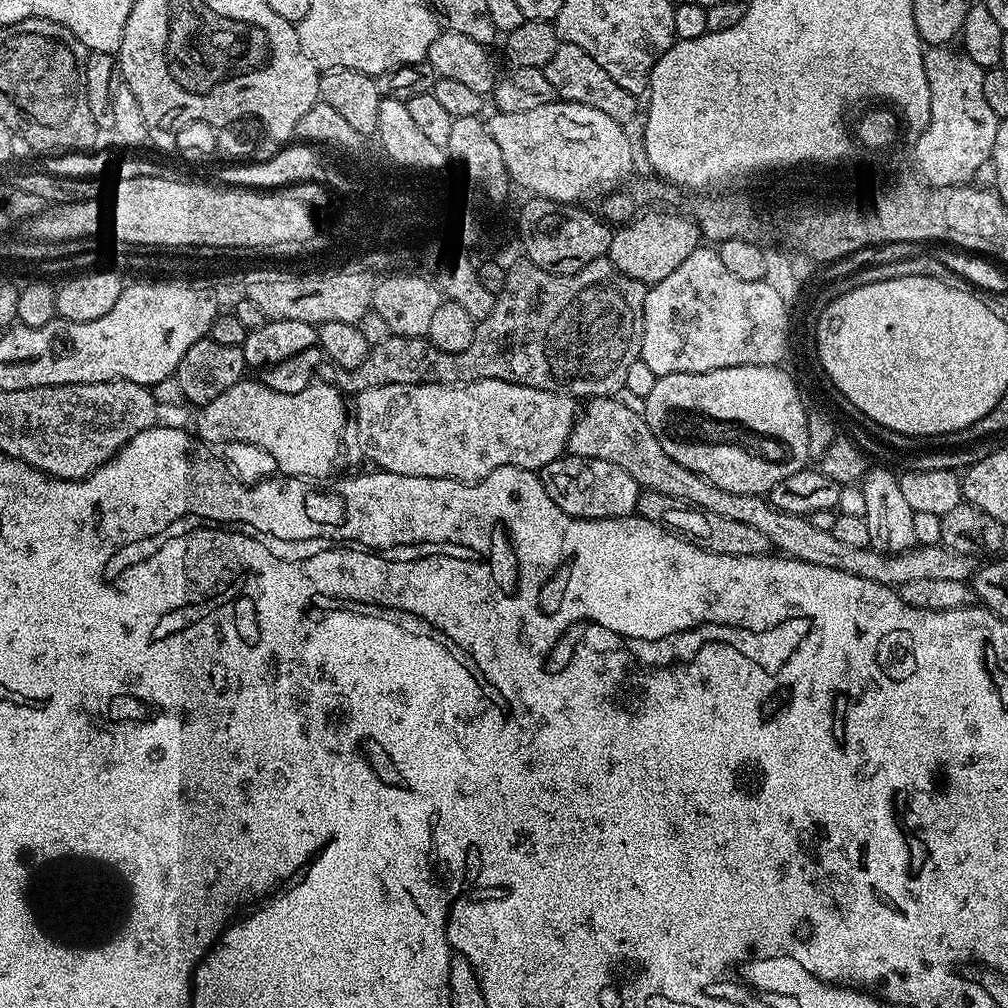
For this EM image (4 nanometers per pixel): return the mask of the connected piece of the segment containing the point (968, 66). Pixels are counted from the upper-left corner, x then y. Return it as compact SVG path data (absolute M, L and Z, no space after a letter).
M932 46L924 54L926 82L930 86L930 110L926 113L926 130L915 140L920 143L920 164L924 164L925 181L931 187L958 187L972 182L977 167L992 159L994 138L1001 122L1001 117L990 110L986 97L982 95L985 69L979 68L963 51L956 49L955 52L954 49L952 46Z

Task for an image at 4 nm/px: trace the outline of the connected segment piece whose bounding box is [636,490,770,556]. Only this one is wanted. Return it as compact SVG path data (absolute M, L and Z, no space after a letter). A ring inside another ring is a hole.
M641 491L636 512L655 524L661 524L669 532L677 533L685 540L691 540L700 548L708 552L718 554L730 554L731 556L762 556L769 551L770 545L766 534L754 530L754 526L746 526L743 522L734 522L734 518L722 518L713 512L703 512L700 508L694 508L690 504L683 504L678 498L670 498L670 494Z

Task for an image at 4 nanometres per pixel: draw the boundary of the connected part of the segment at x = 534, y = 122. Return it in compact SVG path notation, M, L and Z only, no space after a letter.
M556 98L546 106L525 110L522 114L496 112L487 117L486 123L494 142L498 142L498 150L502 150L502 162L509 177L544 200L556 200L552 202L557 205L576 206L584 202L580 200L592 200L595 196L595 200L603 198L619 189L632 172L632 144L624 133L625 125L610 118L610 114L602 114L602 110L594 110L594 106L572 104L569 100Z

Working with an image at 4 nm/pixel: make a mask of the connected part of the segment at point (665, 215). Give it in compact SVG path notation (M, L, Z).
M641 211L635 219L617 227L612 233L607 259L622 274L651 286L662 282L662 278L674 274L694 250L701 247L702 237L696 221L691 215L679 216L676 212Z

